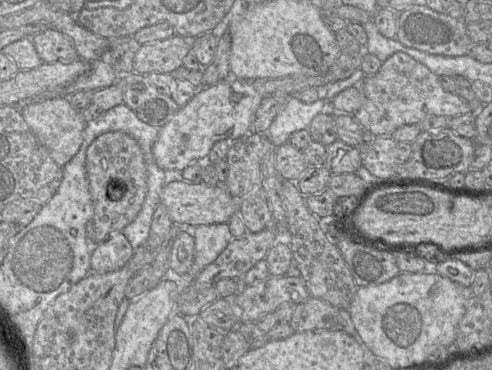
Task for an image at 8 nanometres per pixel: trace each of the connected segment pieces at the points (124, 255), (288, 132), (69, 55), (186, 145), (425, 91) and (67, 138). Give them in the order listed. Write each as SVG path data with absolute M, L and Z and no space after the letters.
M122 231L111 233L103 242L92 247L92 272L119 270L128 264L133 254L134 250Z
M292 97L278 112L265 133L270 141L279 147L289 141L290 136L300 130L308 130L311 121L328 108L324 99L307 104Z
M54 28L37 33L31 39L42 62L72 62L79 58L73 40Z
M228 78L209 87L200 87L194 97L175 113L172 119L159 130L158 137L152 146L156 164L164 171L183 171L194 162L206 161L213 145L221 140L233 142L250 132L255 114L263 97L255 90L252 81Z
M396 52L382 63L377 73L361 81L365 102L353 115L357 122L375 136L391 136L403 125L418 124L427 116L452 118L472 112L469 103L443 89L439 77L425 65L403 52Z
M56 97L41 102L29 103L21 108L21 114L38 141L47 149L51 158L63 167L79 151L87 122L83 110L73 108L66 97Z

